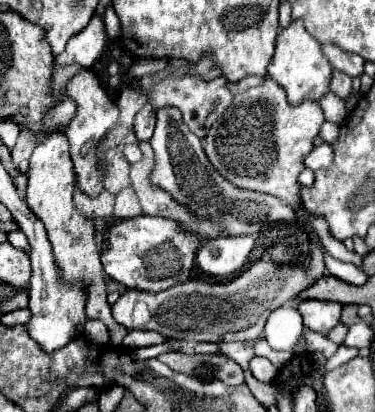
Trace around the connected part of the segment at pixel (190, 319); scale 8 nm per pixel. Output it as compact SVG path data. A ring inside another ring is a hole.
M313 249L313 263L309 271L291 265L275 265L269 259L261 259L253 263L243 275L235 277L229 283L207 283L207 281L185 281L173 285L159 293L147 293L137 289L127 289L117 303L111 307L113 319L131 329L141 331L157 331L171 339L195 339L197 341L249 341L263 333L267 317L271 311L281 307L287 299L295 299L303 289L311 287L325 273L323 253ZM143 301L151 311L149 323L135 327L133 325L133 307Z

